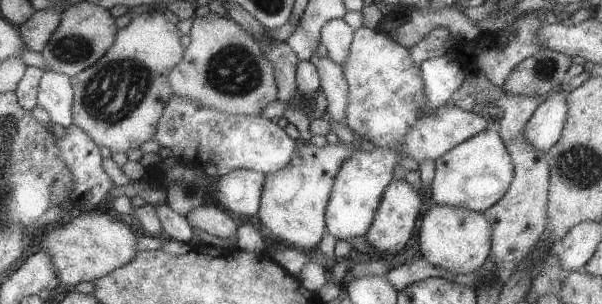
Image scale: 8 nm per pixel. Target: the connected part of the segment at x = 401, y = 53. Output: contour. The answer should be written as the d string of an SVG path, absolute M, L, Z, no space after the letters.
M362 27L355 30L350 55L343 65L343 70L349 87L346 123L360 138L373 143L376 147L396 149L400 157L411 158L421 165L427 160L435 162L454 147L473 138L474 134L480 134L481 131L486 130L486 121L477 114L470 113L470 109L462 111L458 107L444 109L444 106L440 106L426 113L425 77L422 76L421 67L417 67L414 63L410 47L391 40L377 29Z

